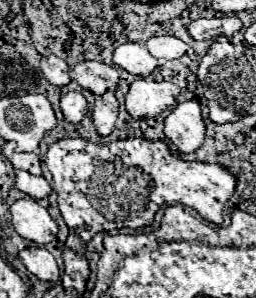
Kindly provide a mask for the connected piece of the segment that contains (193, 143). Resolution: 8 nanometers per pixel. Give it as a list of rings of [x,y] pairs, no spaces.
[[[199,101],[179,103],[165,119],[163,131],[181,153],[195,151],[205,141],[205,123]]]

